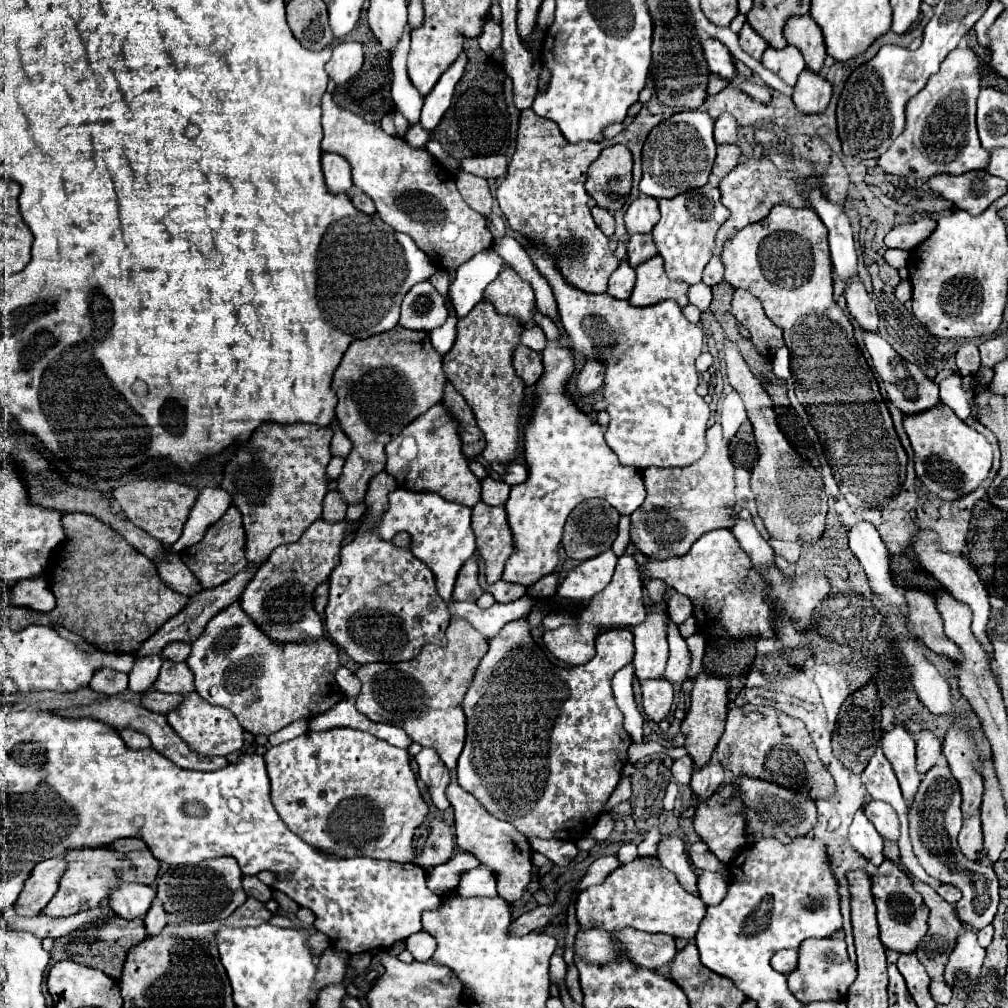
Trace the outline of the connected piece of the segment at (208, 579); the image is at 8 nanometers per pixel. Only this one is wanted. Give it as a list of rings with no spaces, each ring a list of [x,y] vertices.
[[[230,506],[228,512],[216,524],[212,524],[208,528],[202,542],[182,550],[180,558],[190,568],[190,572],[200,580],[200,584],[204,588],[216,588],[216,586],[228,582],[230,578],[234,578],[248,564],[246,556],[244,556],[244,542],[246,542],[246,536],[244,536],[244,528],[242,528],[242,514],[240,514],[240,510]]]

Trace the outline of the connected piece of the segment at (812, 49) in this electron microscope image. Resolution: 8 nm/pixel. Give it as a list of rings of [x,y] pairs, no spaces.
[[[810,14],[788,18],[788,22],[784,26],[784,38],[788,44],[796,46],[802,52],[806,66],[810,70],[820,72],[824,58],[826,58],[826,46],[824,46],[822,30],[812,20]]]

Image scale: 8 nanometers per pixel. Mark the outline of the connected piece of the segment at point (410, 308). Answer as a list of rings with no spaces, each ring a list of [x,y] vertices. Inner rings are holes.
[[[418,282],[402,300],[400,326],[430,332],[448,318],[446,298],[428,282]]]

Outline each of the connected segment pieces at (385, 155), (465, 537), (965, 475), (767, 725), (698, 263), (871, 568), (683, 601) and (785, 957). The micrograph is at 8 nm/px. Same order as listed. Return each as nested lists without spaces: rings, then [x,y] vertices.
[[[328,92],[322,98],[322,128],[324,128],[322,150],[340,154],[350,162],[354,186],[374,200],[380,218],[394,230],[408,234],[440,270],[456,272],[456,268],[468,262],[474,254],[492,248],[494,238],[486,228],[486,218],[464,202],[464,198],[456,188],[454,176],[448,174],[426,148],[412,148],[404,138],[388,136],[380,126],[368,124],[360,116],[336,106]]]
[[[396,488],[388,496],[389,508],[383,514],[375,531],[384,540],[390,540],[398,530],[410,534],[412,544],[410,552],[422,560],[436,576],[436,590],[444,602],[450,602],[452,588],[458,576],[458,570],[470,560],[476,550],[475,534],[470,528],[472,508],[456,502],[448,502],[436,492],[412,492],[406,488]]]
[[[946,404],[904,416],[904,430],[914,448],[916,474],[942,500],[956,500],[976,490],[992,468],[992,446],[988,440],[960,420]]]
[[[744,704],[740,708],[728,710],[726,730],[716,746],[714,756],[722,768],[730,770],[734,776],[746,774],[788,786],[792,790],[806,790],[812,800],[830,798],[834,790],[834,780],[818,760],[806,726],[800,720],[770,706]]]
[[[708,182],[706,186],[700,188],[700,194],[698,194],[698,188],[694,188],[674,198],[658,200],[658,204],[660,204],[662,218],[654,226],[652,236],[654,236],[658,254],[664,258],[664,270],[668,278],[672,280],[684,280],[688,284],[698,284],[702,280],[704,266],[712,258],[716,234],[730,216],[728,208],[724,208],[720,202],[718,184]]]
[[[858,522],[854,528],[848,530],[850,538],[850,550],[860,560],[862,568],[866,570],[866,576],[870,580],[870,586],[876,596],[888,600],[894,608],[900,610],[900,616],[906,622],[906,604],[904,594],[892,584],[890,566],[888,566],[888,550],[884,542],[880,540],[878,530],[870,522]]]
[[[674,588],[668,590],[666,594],[666,602],[668,602],[668,616],[672,618],[672,622],[682,624],[686,618],[692,616],[692,604],[688,598],[684,598],[680,592],[676,592]]]
[[[778,950],[778,952],[772,956],[770,964],[772,964],[772,968],[774,968],[776,972],[790,974],[790,972],[796,968],[796,964],[798,964],[798,952],[796,952],[796,950]]]

